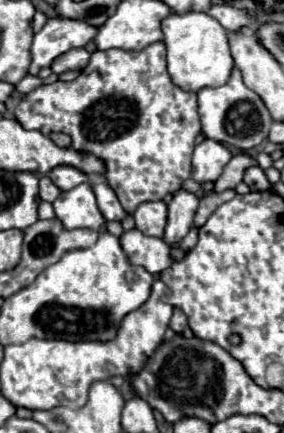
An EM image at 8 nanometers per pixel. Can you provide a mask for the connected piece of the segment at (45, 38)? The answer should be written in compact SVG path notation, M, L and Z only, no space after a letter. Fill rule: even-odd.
M51 17L47 19L45 27L35 33L33 47L31 47L31 75L39 75L43 67L49 67L55 57L61 53L73 49L73 47L85 47L89 41L95 39L99 27L89 25L85 21L67 19L67 17Z

